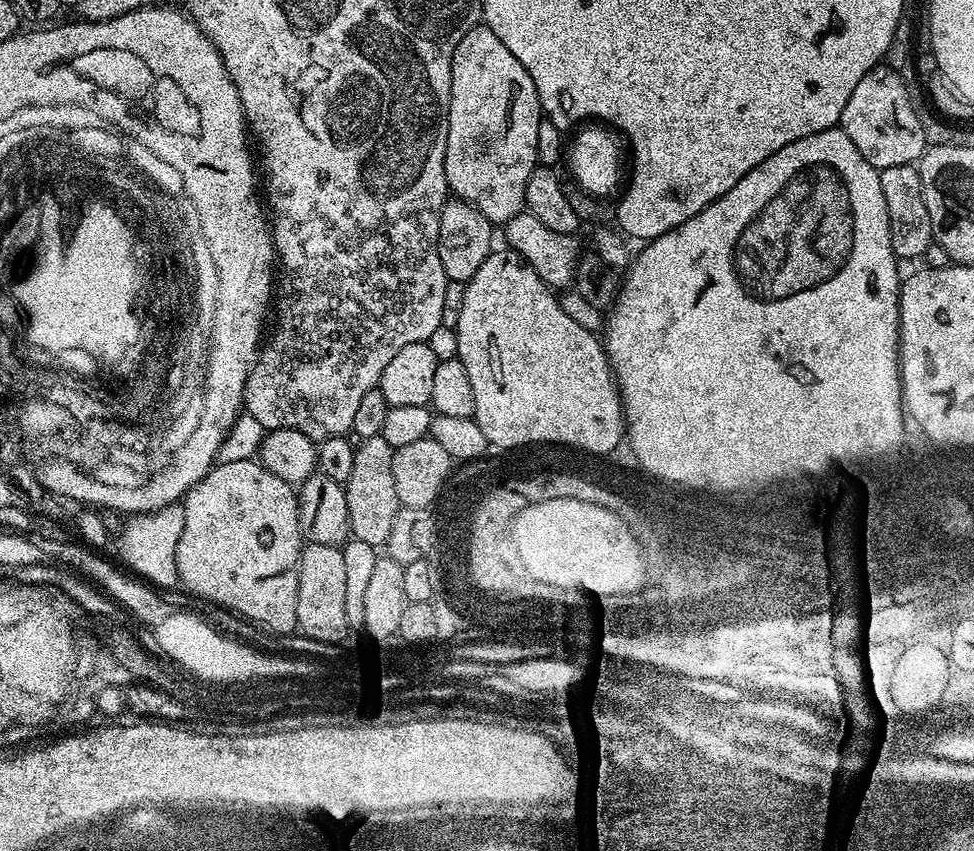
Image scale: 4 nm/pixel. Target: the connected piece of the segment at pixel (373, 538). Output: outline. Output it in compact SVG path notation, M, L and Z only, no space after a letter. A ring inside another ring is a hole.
M380 435L359 441L354 458L354 470L350 470L350 478L344 485L351 535L357 540L377 546L387 545L394 530L395 516L402 507L398 490L394 490L393 451L390 442L386 442L386 438Z

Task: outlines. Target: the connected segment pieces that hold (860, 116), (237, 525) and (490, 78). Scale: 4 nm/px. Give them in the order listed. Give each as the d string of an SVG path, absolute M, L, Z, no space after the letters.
M887 66L871 68L854 86L850 102L840 115L839 128L858 146L858 154L870 162L870 166L882 169L886 166L916 164L924 155L924 124L912 105L913 97L904 84L900 73Z
M255 459L243 460L242 462L217 463L189 490L182 498L182 538L178 538L178 550L176 551L176 574L181 585L185 584L196 596L209 600L212 604L221 604L256 624L265 624L272 632L297 631L296 619L298 618L298 570L300 569L300 549L302 537L300 534L300 515L298 514L297 489L291 484L282 482L276 474L270 474L263 464Z
M486 26L471 28L458 42L452 59L452 89L448 107L446 138L446 178L448 191L457 200L474 205L493 226L503 226L510 218L525 211L526 182L538 166L538 126L542 109L538 90L526 74L526 66L506 50L502 38Z

